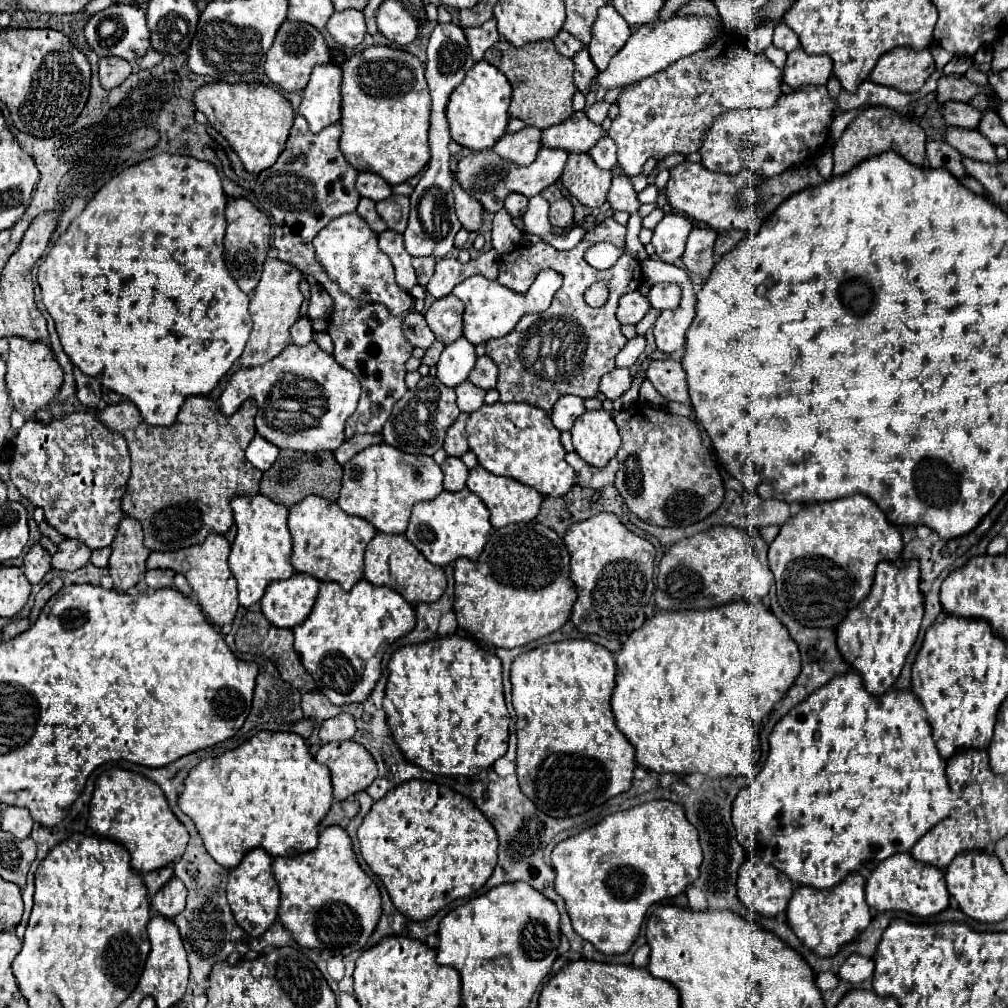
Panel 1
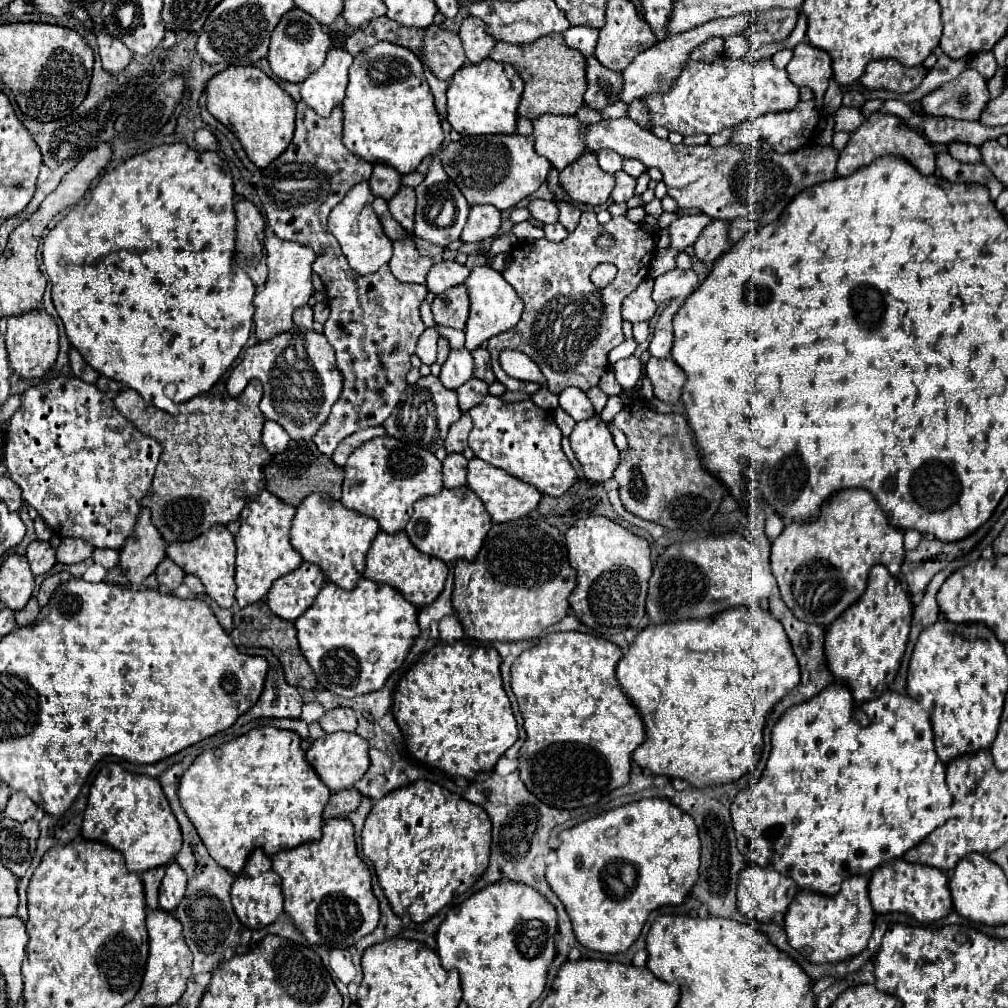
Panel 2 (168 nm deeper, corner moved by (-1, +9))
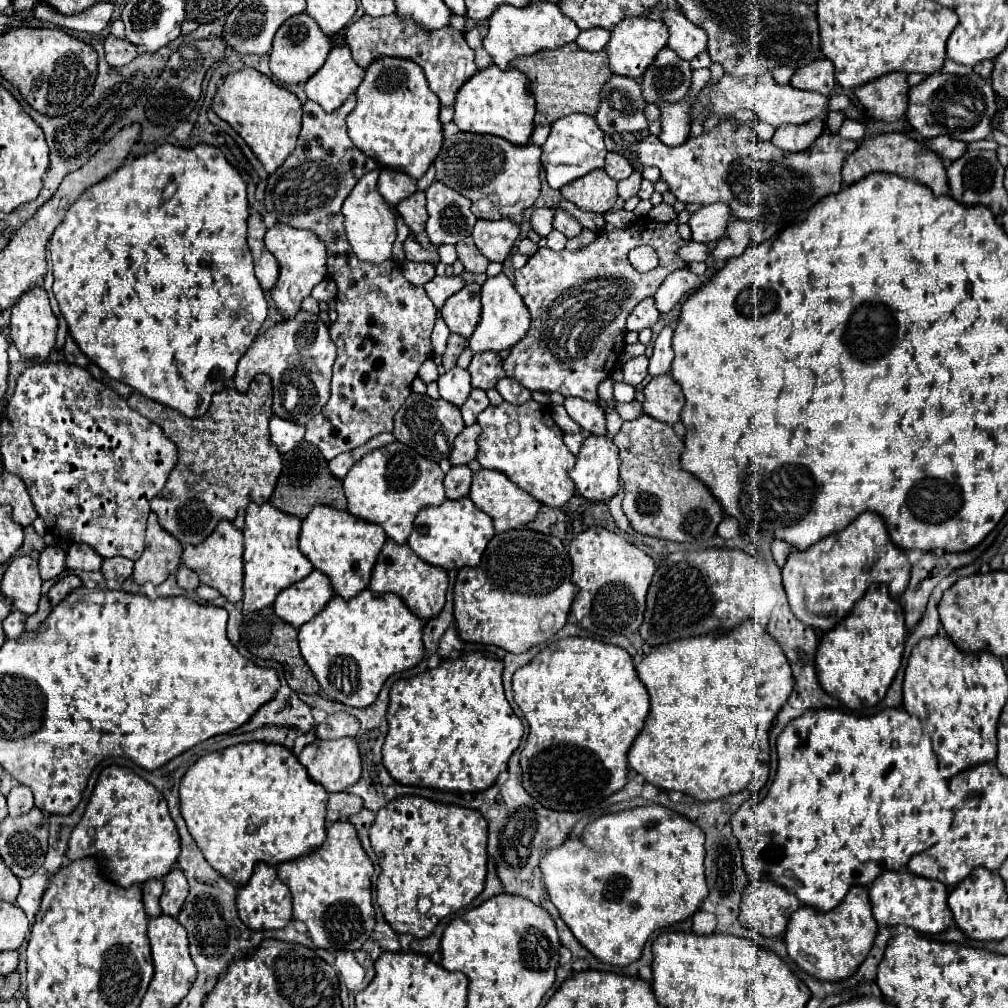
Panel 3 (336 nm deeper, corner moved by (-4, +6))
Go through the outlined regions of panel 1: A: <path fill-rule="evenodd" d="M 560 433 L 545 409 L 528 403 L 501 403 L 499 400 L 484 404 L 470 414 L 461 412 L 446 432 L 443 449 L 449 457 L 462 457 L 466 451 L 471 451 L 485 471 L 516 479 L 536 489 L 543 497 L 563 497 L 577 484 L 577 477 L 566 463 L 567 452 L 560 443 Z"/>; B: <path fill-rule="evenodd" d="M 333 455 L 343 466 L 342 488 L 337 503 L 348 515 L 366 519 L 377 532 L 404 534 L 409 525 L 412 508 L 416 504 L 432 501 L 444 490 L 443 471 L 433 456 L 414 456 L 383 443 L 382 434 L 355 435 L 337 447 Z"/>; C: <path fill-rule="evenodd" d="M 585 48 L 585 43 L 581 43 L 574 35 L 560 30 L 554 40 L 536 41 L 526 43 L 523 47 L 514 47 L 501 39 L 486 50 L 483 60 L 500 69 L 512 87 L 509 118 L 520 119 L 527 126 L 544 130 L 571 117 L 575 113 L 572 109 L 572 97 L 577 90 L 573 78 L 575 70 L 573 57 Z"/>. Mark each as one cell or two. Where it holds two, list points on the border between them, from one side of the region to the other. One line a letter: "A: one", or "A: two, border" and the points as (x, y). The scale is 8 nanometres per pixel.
A: two, border (469, 414), (465, 423), (466, 442), (469, 450)
B: two, border (382, 443), (366, 446), (342, 465)
C: two, border (553, 40), (554, 47), (561, 54), (572, 58)

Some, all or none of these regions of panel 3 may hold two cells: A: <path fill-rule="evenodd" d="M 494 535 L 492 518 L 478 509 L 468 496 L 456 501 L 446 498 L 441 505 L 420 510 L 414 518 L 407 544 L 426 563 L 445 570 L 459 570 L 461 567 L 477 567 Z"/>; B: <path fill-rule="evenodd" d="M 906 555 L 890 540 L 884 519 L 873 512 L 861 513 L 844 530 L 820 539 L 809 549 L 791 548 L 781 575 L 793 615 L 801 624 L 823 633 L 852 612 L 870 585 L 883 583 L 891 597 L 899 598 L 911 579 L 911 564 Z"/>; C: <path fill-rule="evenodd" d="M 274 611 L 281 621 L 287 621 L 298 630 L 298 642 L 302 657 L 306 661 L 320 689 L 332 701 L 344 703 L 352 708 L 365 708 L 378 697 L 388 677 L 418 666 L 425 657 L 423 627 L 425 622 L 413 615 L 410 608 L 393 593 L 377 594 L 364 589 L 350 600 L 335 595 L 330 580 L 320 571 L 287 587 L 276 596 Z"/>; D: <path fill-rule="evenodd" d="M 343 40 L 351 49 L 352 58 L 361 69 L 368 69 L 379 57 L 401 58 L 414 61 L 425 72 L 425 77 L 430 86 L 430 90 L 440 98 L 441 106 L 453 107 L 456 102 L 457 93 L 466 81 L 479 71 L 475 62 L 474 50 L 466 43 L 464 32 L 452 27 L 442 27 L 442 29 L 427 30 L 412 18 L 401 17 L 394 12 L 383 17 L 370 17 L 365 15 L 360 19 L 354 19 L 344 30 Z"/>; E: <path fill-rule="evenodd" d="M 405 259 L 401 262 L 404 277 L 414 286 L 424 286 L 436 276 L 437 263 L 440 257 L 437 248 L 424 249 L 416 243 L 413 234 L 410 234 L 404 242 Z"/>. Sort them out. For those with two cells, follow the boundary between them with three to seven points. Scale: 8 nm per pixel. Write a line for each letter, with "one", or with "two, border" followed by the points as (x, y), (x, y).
A: one
B: one
C: two, border (335, 596), (317, 614), (299, 630)
D: one
E: two, border (406, 260), (430, 261), (434, 266)

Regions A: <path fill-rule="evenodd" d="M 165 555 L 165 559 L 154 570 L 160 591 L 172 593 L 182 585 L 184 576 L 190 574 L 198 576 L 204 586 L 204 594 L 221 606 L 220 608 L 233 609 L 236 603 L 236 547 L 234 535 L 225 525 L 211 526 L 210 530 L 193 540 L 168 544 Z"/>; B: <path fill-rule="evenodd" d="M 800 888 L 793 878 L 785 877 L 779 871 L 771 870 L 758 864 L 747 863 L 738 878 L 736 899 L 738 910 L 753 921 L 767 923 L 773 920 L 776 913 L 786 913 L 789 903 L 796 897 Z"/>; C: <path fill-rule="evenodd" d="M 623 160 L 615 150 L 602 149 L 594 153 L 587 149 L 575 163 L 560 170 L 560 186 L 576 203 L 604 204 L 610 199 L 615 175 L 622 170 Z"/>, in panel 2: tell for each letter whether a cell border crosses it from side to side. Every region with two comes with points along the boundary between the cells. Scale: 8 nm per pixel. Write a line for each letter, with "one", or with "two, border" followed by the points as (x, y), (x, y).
A: two, border (166, 557), (172, 559), (186, 573)
B: one
C: two, border (596, 153), (598, 165), (614, 175)

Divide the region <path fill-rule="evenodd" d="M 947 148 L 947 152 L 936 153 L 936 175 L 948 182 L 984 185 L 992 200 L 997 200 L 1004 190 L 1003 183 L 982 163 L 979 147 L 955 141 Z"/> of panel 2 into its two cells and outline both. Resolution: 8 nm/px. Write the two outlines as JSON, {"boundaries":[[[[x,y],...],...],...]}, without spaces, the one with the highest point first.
{"boundaries":[[[[951,142],[947,145],[948,152],[962,163],[982,163],[980,149],[974,144]]],[[[937,152],[936,175],[945,181],[966,183],[970,185],[984,185],[992,200],[997,200],[1004,190],[1003,183],[995,178],[991,169],[985,163],[962,163],[956,160],[949,152]]]]}

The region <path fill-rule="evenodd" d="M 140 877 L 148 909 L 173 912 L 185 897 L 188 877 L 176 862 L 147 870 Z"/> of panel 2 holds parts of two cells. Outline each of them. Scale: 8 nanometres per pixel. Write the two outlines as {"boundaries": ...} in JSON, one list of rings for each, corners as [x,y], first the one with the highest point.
{"boundaries":[[[[176,862],[166,865],[166,872],[158,890],[158,907],[173,912],[185,897],[188,877]]],[[[161,866],[147,870],[140,875],[148,909],[158,908],[158,890],[160,889],[165,872],[166,866]]]]}

